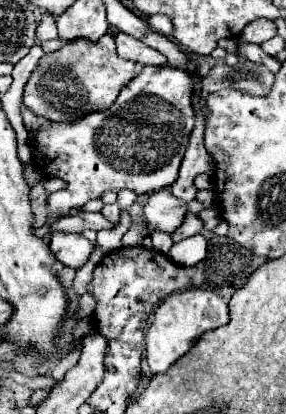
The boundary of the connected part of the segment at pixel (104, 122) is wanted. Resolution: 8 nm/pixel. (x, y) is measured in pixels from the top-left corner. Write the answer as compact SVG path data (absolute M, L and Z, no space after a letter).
M144 66L126 86L122 86L116 102L102 112L86 114L76 122L50 122L44 120L38 132L30 136L34 164L42 174L60 178L64 188L48 196L48 212L52 216L66 216L72 208L82 208L94 198L102 198L104 192L132 190L140 194L152 194L166 186L172 186L178 178L180 162L186 152L188 136L194 128L192 108L192 76L170 66Z

